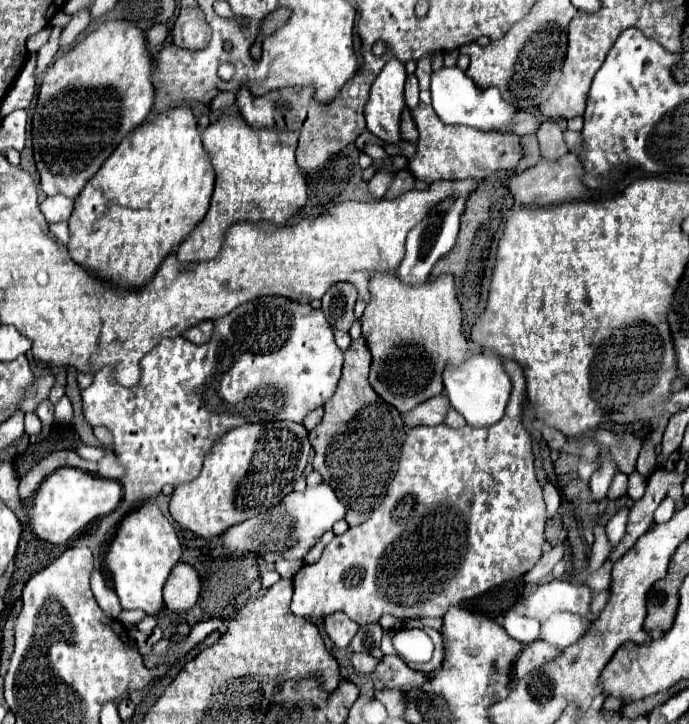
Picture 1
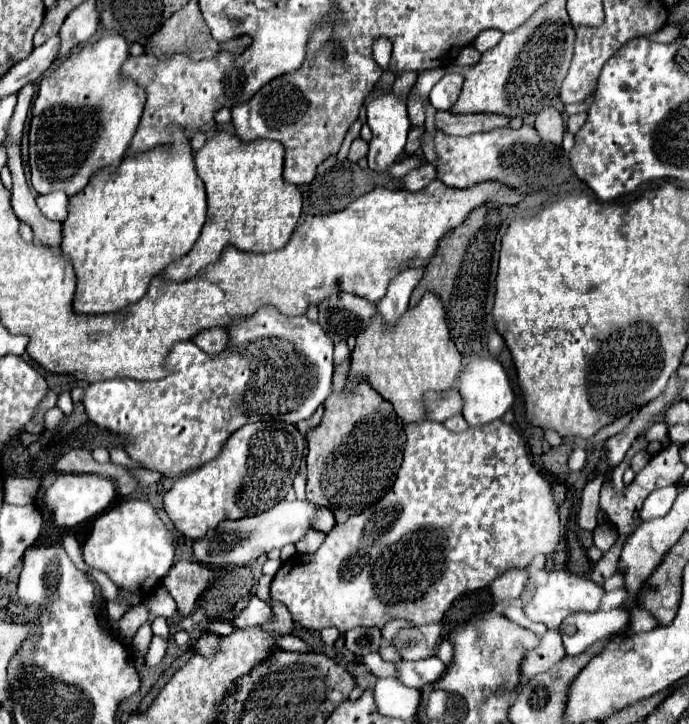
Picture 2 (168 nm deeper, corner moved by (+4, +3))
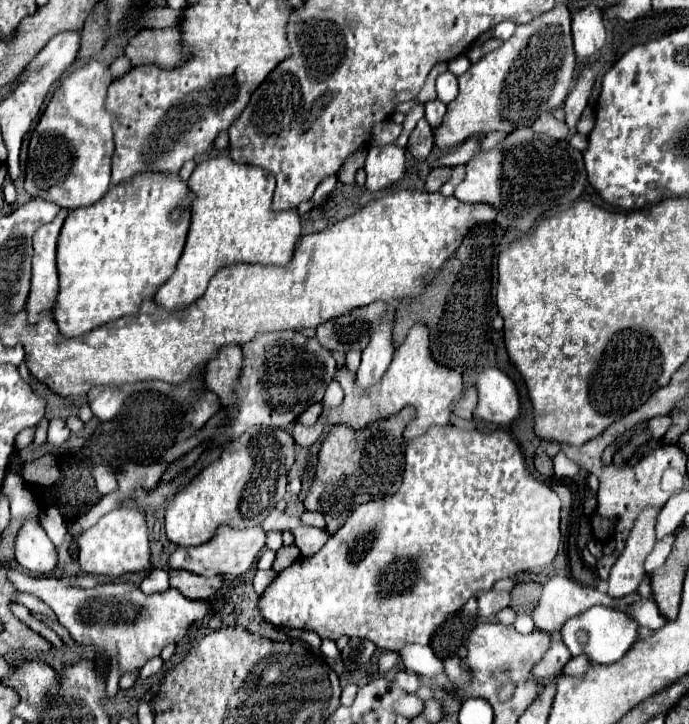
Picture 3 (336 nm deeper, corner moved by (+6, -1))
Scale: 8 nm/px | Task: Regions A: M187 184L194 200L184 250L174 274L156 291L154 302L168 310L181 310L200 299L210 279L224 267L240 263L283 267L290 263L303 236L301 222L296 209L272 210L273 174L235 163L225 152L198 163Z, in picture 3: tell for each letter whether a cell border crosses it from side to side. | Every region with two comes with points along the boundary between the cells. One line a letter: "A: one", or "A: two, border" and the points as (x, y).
A: one

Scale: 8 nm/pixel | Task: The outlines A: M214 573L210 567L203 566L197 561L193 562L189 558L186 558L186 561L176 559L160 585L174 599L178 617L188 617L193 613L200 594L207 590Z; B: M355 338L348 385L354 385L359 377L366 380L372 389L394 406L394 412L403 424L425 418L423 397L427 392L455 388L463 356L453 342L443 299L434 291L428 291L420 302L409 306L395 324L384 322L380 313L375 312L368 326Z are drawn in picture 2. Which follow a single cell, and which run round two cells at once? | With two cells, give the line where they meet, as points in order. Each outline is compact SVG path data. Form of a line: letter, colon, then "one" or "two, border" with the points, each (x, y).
A: one
B: one

